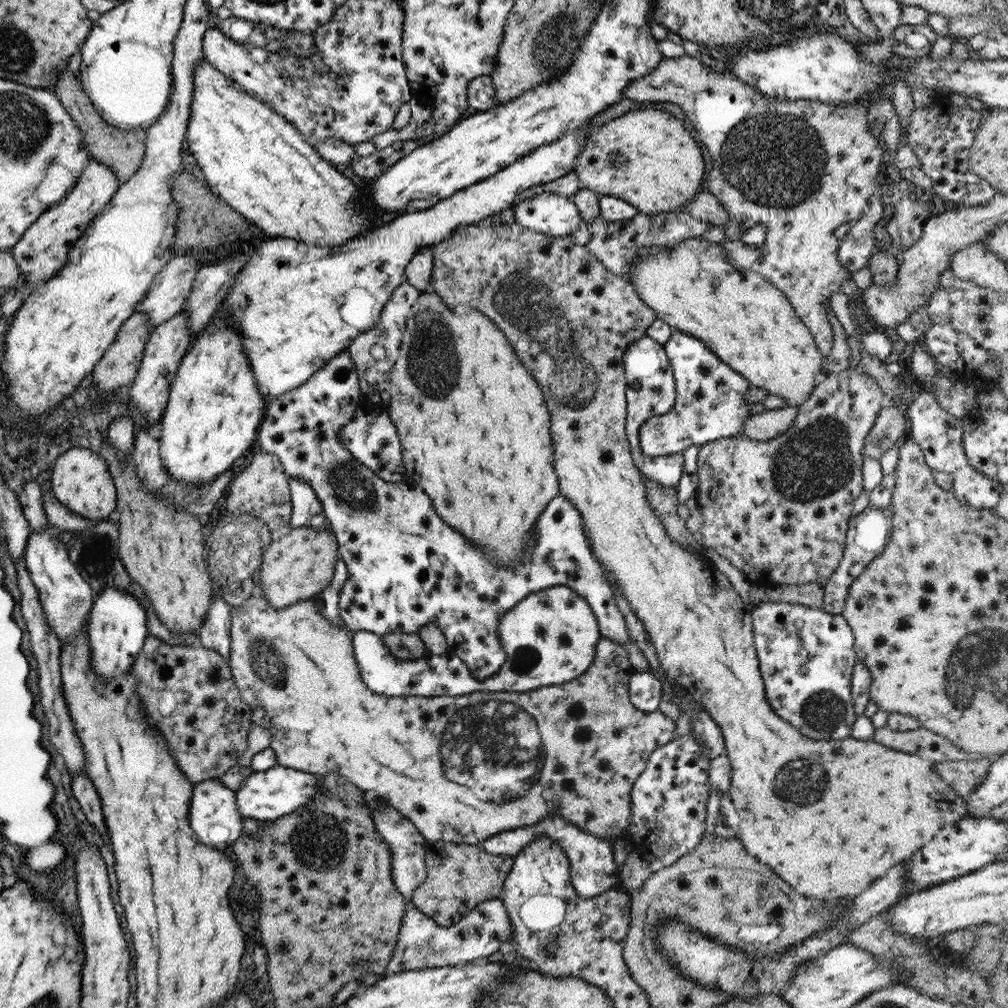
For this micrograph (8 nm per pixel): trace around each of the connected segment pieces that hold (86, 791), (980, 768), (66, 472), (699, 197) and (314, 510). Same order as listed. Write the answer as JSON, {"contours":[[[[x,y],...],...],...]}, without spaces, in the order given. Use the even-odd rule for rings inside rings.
{"contours":[[[[73,774],[71,776],[70,788],[72,795],[78,802],[81,812],[99,836],[106,836],[107,829],[105,828],[105,821],[103,821],[103,813],[101,813],[101,801],[98,798],[95,787],[87,778],[86,774]]],[[[977,758],[967,761],[943,761],[933,764],[933,771],[941,777],[941,781],[953,785],[959,797],[967,797],[975,786],[985,778],[990,760]]],[[[71,448],[57,456],[51,469],[51,492],[55,500],[80,518],[105,520],[115,510],[116,491],[107,463],[97,452]]],[[[697,191],[695,197],[691,197],[691,201],[687,201],[687,205],[681,205],[678,208],[678,212],[685,212],[694,220],[711,225],[721,225],[727,221],[727,212],[723,210],[721,202],[709,191]]],[[[286,478],[289,485],[291,514],[289,526],[292,529],[309,527],[323,530],[327,527],[323,507],[315,496],[311,485],[307,485],[299,478]]]]}

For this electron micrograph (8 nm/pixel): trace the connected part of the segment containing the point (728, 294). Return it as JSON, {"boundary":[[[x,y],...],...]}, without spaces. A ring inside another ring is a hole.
{"boundary":[[[700,235],[647,256],[635,256],[629,264],[626,280],[633,285],[639,299],[656,312],[655,318],[672,329],[698,338],[721,362],[745,378],[749,386],[785,400],[787,407],[803,404],[822,377],[821,364],[825,356],[815,346],[811,333],[795,314],[785,294],[759,274],[751,270],[742,272],[731,266],[717,242],[706,241]]]}

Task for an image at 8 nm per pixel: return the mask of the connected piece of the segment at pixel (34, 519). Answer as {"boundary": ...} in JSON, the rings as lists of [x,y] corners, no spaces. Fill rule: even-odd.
{"boundary":[[[35,481],[26,483],[24,488],[17,492],[16,499],[28,522],[30,532],[39,532],[49,526],[45,511],[43,511],[43,503],[41,503],[41,491]]]}

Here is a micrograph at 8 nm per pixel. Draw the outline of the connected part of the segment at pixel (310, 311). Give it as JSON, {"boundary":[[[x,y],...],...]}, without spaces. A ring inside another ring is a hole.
{"boundary":[[[591,116],[579,128],[567,130],[565,134],[561,134],[561,138],[555,138],[553,142],[547,142],[545,146],[531,150],[529,154],[511,162],[497,174],[458,190],[449,197],[437,200],[437,203],[427,209],[405,212],[393,221],[375,226],[363,236],[343,242],[341,246],[327,248],[327,246],[307,245],[305,242],[289,238],[277,238],[267,240],[259,244],[255,252],[249,252],[247,261],[243,263],[239,272],[235,273],[233,283],[223,295],[220,308],[229,326],[239,334],[241,348],[249,362],[259,394],[270,399],[293,390],[303,384],[329,359],[335,357],[339,351],[346,349],[357,334],[373,328],[389,295],[399,283],[403,282],[403,269],[419,247],[434,246],[435,243],[443,241],[457,225],[469,225],[503,209],[511,208],[515,196],[523,193],[525,189],[539,183],[555,181],[561,175],[574,171],[575,157],[583,149],[589,135],[597,129],[596,127],[587,132],[587,128],[592,126],[593,117]]]}

